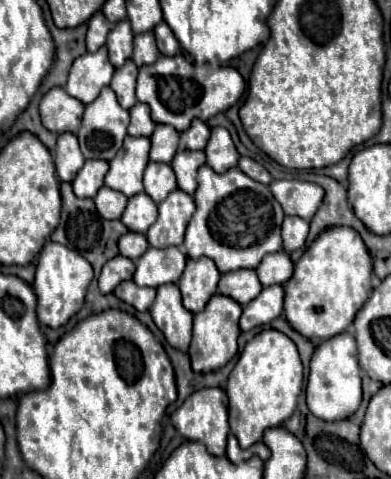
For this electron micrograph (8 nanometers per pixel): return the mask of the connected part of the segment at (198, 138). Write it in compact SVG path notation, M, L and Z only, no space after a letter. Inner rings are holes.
M196 119L196 123L192 123L192 127L184 133L180 133L180 149L188 149L188 151L198 151L198 149L204 149L206 143L208 143L208 137L210 137L210 127Z

